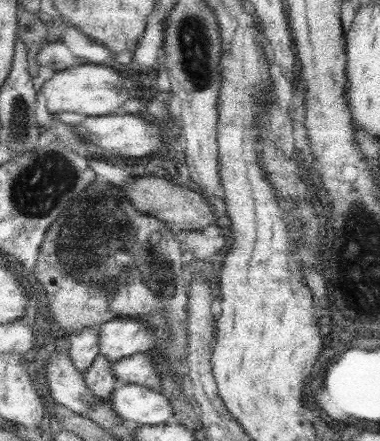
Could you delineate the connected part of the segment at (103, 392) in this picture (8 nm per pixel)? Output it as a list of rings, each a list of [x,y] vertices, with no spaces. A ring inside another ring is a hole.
[[[98,353],[82,376],[86,389],[88,389],[94,397],[105,401],[108,401],[110,392],[112,392],[117,385],[111,366],[112,362],[108,361],[104,355]]]

